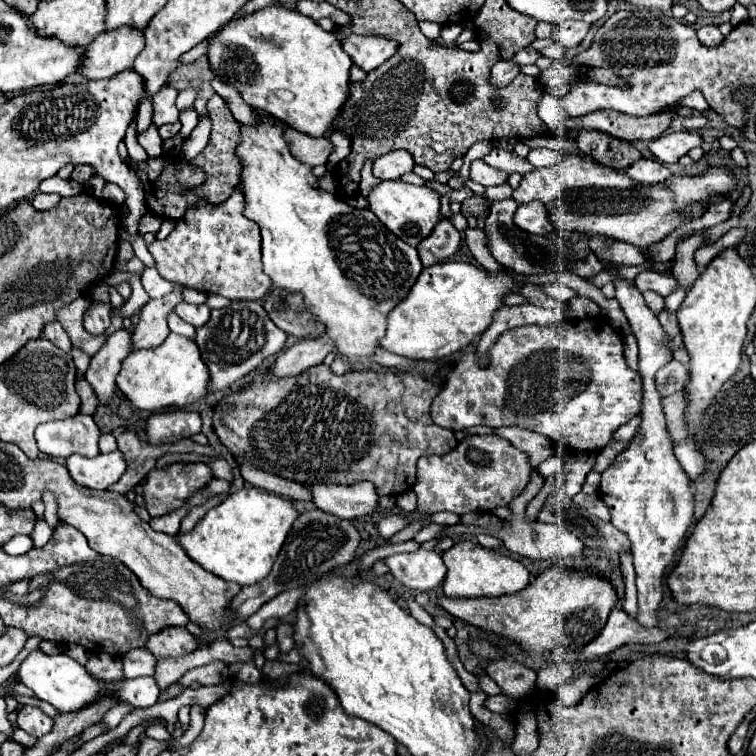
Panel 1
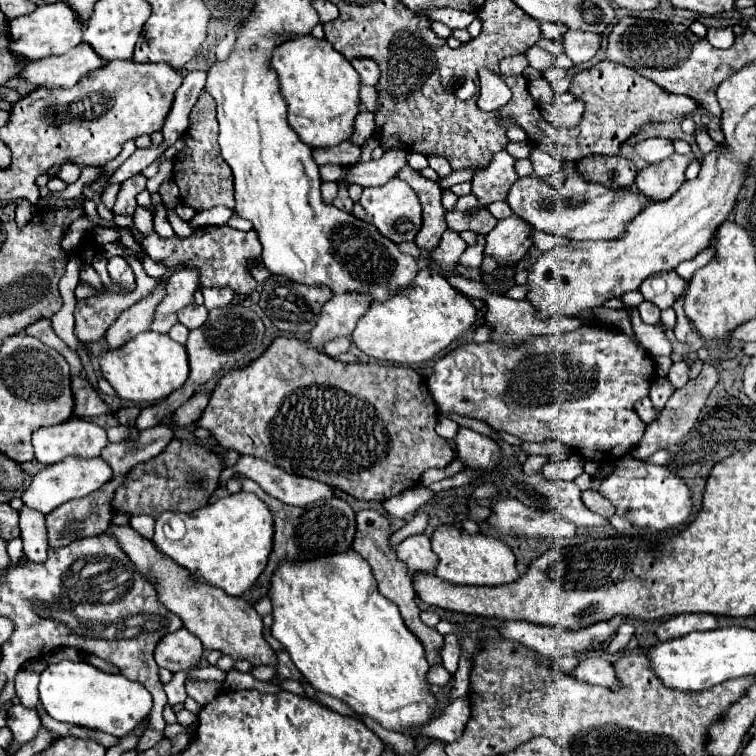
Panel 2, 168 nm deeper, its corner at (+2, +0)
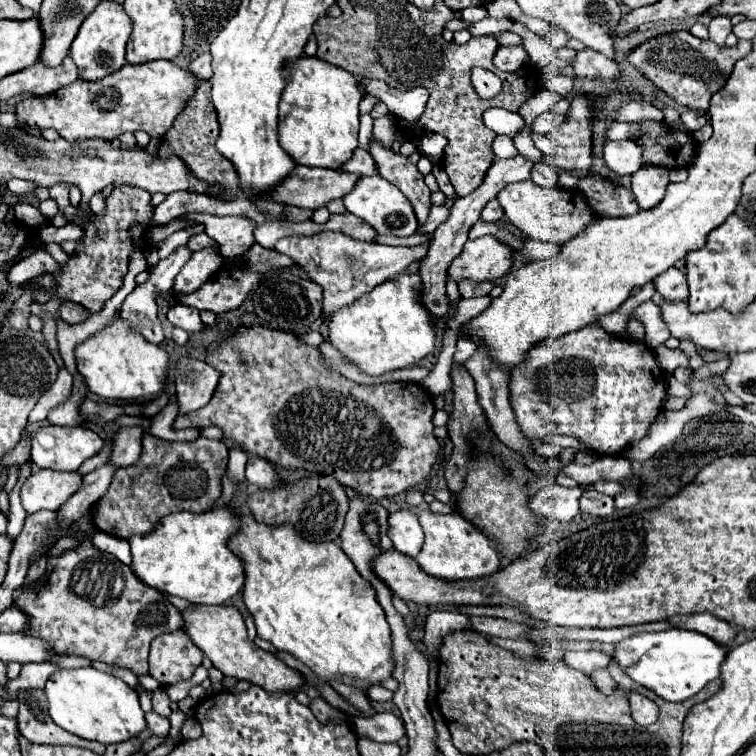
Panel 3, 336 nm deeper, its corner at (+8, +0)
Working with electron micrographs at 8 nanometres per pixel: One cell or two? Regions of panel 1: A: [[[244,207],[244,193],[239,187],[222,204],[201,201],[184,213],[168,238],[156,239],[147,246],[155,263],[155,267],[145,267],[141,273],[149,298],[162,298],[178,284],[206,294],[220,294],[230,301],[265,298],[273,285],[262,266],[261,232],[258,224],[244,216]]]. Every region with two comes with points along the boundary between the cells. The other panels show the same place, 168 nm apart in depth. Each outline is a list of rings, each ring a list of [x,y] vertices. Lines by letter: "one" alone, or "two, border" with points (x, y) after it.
A: two, border (155, 267), (163, 277), (177, 284)

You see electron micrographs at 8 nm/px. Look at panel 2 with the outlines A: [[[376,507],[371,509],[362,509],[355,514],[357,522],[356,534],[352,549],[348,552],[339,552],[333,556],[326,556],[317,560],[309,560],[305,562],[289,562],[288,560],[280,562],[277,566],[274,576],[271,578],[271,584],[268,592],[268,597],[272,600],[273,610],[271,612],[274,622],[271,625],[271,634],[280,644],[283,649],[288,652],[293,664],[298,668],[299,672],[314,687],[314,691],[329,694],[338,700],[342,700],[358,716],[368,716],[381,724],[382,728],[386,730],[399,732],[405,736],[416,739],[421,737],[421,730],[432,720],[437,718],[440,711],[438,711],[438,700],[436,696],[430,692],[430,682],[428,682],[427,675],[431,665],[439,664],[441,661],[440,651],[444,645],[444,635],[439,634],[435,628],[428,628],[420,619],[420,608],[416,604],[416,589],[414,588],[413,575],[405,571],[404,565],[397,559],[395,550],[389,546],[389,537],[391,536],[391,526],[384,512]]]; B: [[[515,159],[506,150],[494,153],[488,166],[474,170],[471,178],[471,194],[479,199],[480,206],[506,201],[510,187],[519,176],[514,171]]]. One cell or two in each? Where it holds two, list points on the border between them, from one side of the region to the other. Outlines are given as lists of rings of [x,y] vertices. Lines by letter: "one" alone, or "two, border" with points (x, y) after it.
A: two, border (352, 549), (371, 567), (377, 589), (397, 606), (403, 622), (423, 645), (430, 665)
B: one

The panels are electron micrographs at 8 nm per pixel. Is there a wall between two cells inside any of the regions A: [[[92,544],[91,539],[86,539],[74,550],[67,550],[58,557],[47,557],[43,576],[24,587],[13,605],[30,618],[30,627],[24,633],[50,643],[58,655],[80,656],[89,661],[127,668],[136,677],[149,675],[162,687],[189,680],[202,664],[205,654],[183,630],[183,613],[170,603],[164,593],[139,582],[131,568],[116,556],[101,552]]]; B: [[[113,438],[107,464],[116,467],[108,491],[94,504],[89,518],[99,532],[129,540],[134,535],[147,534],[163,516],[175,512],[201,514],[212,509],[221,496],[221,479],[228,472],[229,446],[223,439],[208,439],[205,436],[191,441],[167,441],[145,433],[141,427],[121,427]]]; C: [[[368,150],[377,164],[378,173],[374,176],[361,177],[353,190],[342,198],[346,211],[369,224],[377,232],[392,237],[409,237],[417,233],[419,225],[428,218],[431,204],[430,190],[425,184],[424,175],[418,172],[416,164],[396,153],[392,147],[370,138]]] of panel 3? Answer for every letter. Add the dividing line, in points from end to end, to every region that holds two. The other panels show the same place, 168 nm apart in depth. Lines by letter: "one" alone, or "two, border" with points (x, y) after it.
A: two, border (182, 629), (161, 633), (149, 644), (147, 657), (147, 672), (149, 674)
B: two, border (145, 433), (141, 437), (141, 452), (135, 462), (129, 466), (117, 469)
C: two, border (378, 175), (393, 183), (403, 193), (411, 204), (419, 224)

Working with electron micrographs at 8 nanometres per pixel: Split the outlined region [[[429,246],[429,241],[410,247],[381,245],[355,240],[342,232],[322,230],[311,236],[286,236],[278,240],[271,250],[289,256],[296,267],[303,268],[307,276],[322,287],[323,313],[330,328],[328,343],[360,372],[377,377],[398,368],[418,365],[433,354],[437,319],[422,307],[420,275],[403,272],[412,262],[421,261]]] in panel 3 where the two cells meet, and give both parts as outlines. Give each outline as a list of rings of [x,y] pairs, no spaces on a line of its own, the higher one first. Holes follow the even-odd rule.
[[[322,230],[318,234],[312,234],[311,236],[286,236],[278,240],[271,250],[289,256],[290,259],[294,260],[296,267],[303,268],[307,276],[322,287],[323,313],[328,320],[333,317],[339,308],[352,304],[360,296],[370,292],[370,290],[376,288],[385,280],[390,280],[390,278],[396,277],[397,274],[403,273],[412,262],[421,261],[428,253],[429,246],[429,241],[410,247],[381,245],[375,242],[355,240],[342,232]]]
[[[401,273],[366,292],[329,318],[328,343],[368,376],[418,365],[433,354],[437,319],[422,307],[420,275]]]

